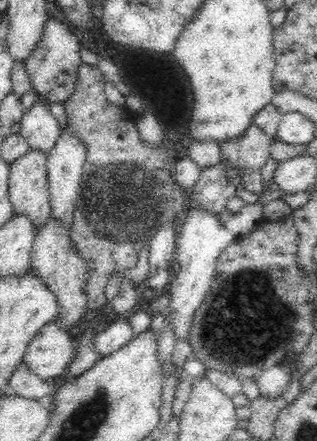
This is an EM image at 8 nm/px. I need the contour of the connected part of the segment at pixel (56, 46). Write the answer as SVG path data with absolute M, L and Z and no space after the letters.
M48 17L43 26L43 32L33 52L30 52L25 60L25 66L31 81L32 87L38 92L38 98L47 103L63 103L67 96L75 88L78 68L81 66L80 53L83 46L77 36L69 29L67 24Z

